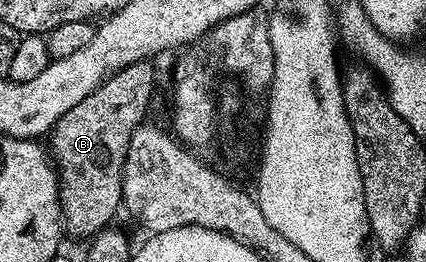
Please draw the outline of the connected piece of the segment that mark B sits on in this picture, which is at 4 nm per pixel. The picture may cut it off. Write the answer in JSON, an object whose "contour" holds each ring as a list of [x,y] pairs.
{"contour":[[[151,62],[126,65],[94,93],[82,97],[70,113],[52,126],[50,154],[56,164],[60,180],[60,213],[63,226],[72,235],[85,241],[105,230],[116,214],[121,213],[123,197],[123,169],[130,149],[132,132],[149,117],[152,90],[156,75]]]}

